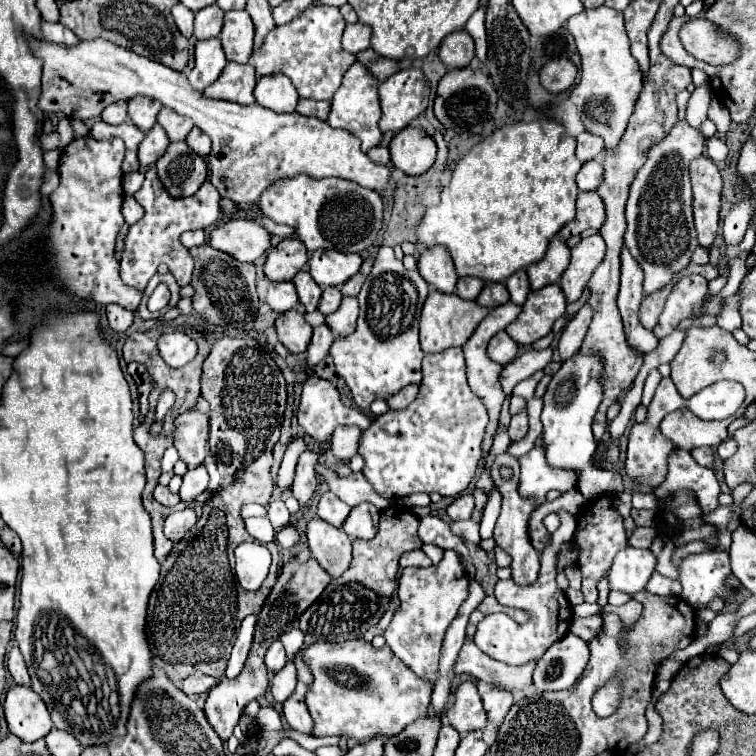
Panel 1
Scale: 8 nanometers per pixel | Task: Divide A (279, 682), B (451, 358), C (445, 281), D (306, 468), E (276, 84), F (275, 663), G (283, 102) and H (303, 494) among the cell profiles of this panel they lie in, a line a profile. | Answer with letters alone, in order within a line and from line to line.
A
B
C
D H
E G
F

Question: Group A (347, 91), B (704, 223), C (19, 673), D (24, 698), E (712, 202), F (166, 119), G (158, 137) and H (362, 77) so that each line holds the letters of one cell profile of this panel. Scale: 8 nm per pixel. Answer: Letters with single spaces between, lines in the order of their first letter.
A H
B E
C
D
F
G

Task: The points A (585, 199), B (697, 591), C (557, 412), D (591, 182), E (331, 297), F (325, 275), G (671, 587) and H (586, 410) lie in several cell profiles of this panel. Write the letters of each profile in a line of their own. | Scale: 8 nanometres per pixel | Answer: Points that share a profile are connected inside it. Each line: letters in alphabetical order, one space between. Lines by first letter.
A
B
C H
D
E
F
G

